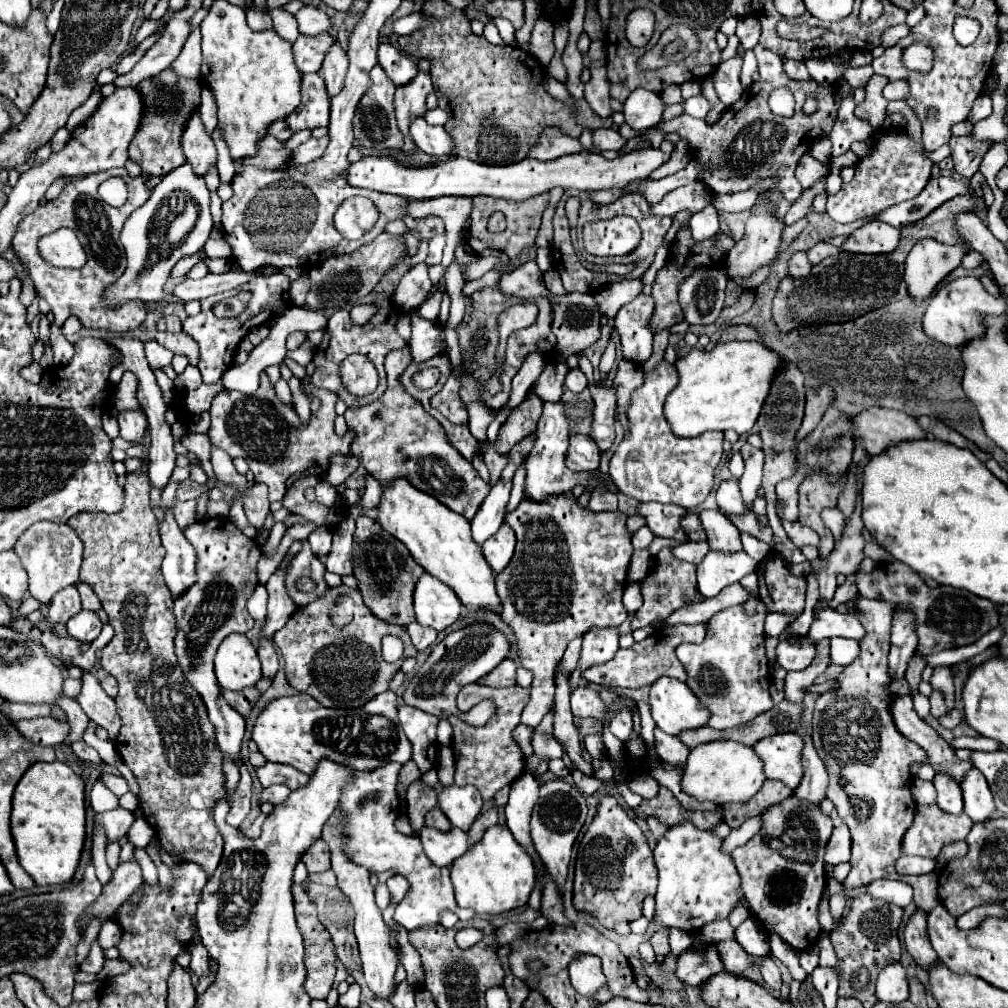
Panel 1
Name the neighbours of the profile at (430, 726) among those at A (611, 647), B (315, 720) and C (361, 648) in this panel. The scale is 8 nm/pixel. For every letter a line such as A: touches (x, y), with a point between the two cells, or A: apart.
A: apart
B: touches (404, 732)
C: apart

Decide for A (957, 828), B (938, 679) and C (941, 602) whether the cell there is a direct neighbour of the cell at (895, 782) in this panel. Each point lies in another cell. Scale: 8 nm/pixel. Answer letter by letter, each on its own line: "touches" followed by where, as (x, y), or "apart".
A: touches (908, 829)
B: apart
C: touches (878, 599)

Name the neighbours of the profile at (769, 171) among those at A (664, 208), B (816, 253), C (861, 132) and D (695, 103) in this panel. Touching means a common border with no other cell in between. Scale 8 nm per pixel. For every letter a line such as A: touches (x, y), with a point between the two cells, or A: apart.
A: touches (708, 187)
B: apart
C: touches (838, 108)
D: touches (693, 116)

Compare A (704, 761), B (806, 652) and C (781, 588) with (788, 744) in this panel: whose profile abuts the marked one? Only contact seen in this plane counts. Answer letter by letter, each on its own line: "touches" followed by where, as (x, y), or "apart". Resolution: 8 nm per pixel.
A: touches (762, 761)
B: apart
C: apart

